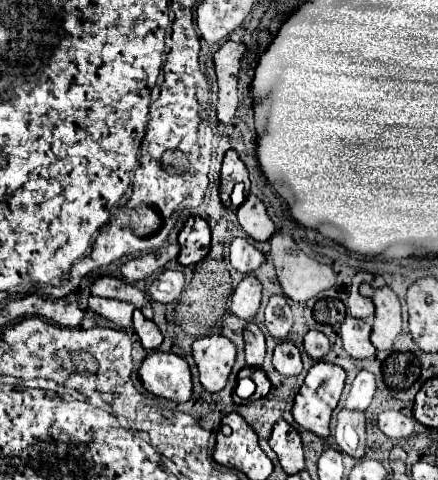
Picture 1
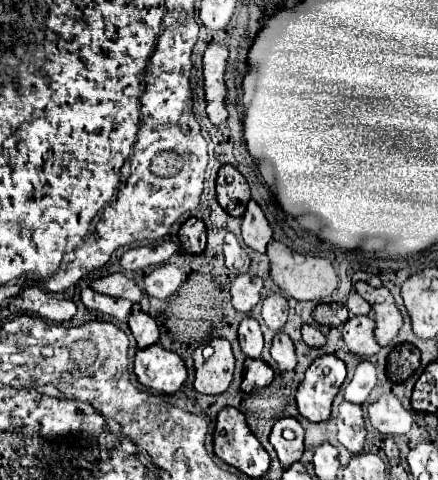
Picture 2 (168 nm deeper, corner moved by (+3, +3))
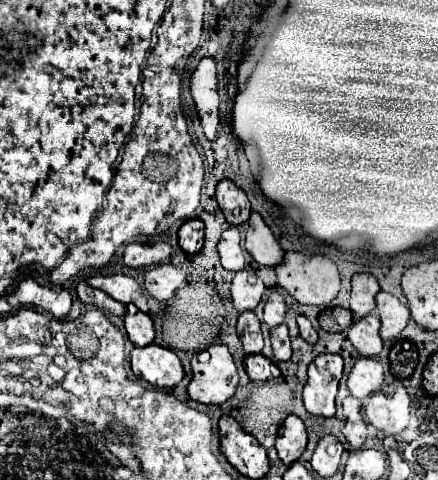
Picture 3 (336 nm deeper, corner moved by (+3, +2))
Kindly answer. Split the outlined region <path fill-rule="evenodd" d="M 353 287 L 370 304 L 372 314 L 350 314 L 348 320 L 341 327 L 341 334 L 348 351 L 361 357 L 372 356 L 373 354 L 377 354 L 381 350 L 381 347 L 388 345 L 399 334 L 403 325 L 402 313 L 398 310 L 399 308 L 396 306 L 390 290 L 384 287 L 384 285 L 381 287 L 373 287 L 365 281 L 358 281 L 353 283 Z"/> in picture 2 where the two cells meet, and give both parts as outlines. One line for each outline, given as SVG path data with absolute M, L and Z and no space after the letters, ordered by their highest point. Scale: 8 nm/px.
M365 281L353 283L356 292L370 304L373 320L375 321L374 339L380 347L388 343L399 334L402 329L402 313L398 310L393 295L387 287L373 287Z
M349 315L341 327L348 351L361 357L377 354L381 347L374 339L375 321L371 315Z

